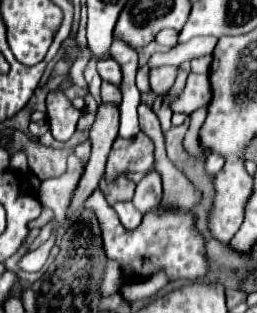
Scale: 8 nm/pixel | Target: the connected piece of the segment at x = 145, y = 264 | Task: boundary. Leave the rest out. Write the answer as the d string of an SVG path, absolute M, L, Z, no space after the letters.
M97 188L83 204L85 210L91 210L95 218L101 224L101 238L103 238L103 250L111 260L117 260L123 268L127 270L125 276L141 276L149 278L157 270L165 270L169 280L175 278L187 278L187 280L197 280L205 276L207 272L207 258L205 258L205 242L199 236L199 232L193 226L193 216L189 212L173 212L173 210L163 210L157 208L151 214L143 216L143 222L137 230L129 232L122 226L117 213L107 204L103 192Z

